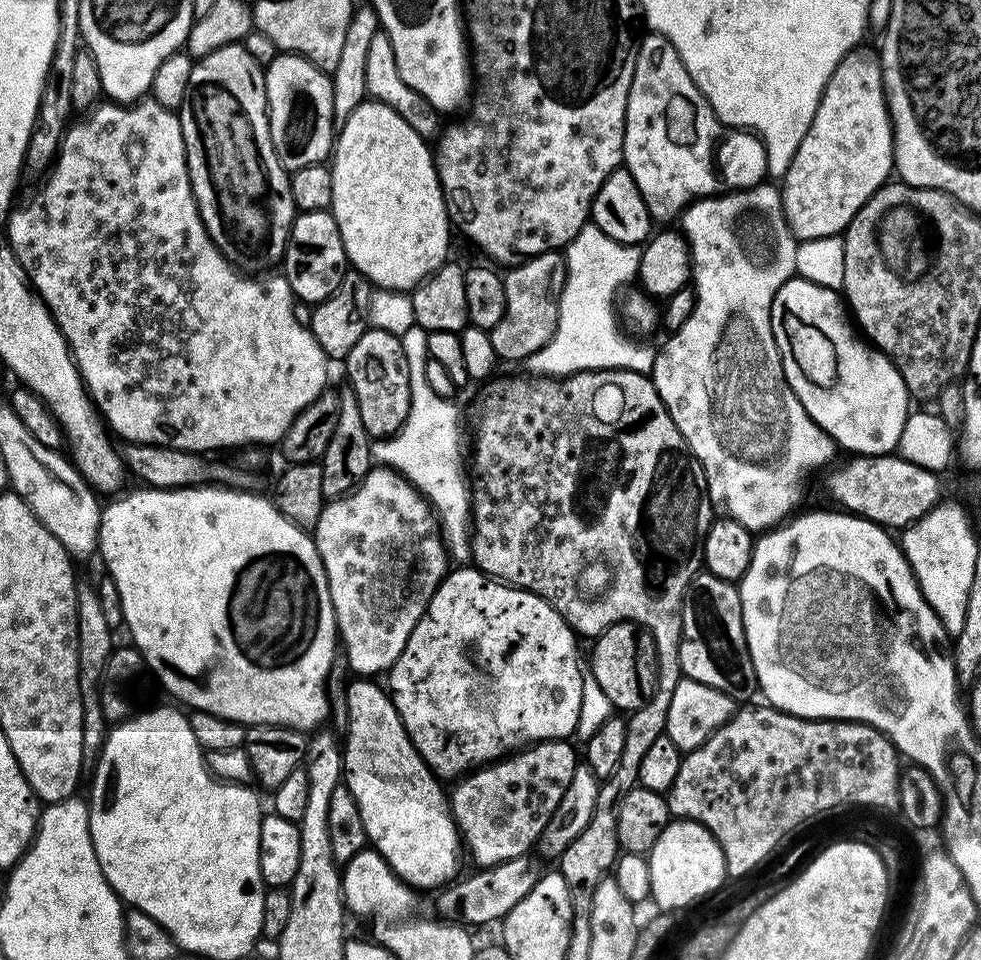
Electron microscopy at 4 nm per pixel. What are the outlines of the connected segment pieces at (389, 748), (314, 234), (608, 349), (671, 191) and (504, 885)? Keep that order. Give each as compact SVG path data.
M356 678L353 681L348 693L342 697L342 703L348 710L348 730L342 736L342 780L358 806L365 837L405 884L416 890L439 889L453 879L451 876L460 864L460 848L462 852L462 837L452 821L446 792L440 789L441 781L412 745L398 710L392 705L391 695L381 685L380 689L375 679Z
M300 212L296 221L292 223L292 233L284 251L282 261L282 275L288 279L288 285L293 297L297 301L315 306L321 304L326 298L340 291L340 284L344 280L345 272L349 271L348 255L342 242L342 234L338 230L338 222L327 212Z
M587 223L583 230L568 244L564 261L568 277L560 295L560 313L552 341L533 356L528 357L529 373L543 374L548 378L563 378L573 372L595 372L624 368L627 372L651 373L656 352L644 344L635 344L620 333L616 295L627 280L635 281L639 270L641 249L635 244L614 242L606 238L594 223Z
M648 34L645 40L639 41L636 50L634 78L630 82L630 94L626 102L622 164L628 169L634 182L638 182L638 190L642 190L642 198L652 212L653 221L668 220L671 216L679 217L693 200L711 196L717 191L712 160L736 160L736 172L740 176L734 177L731 184L736 190L761 183L762 177L768 171L764 141L751 131L737 130L721 124L708 100L690 78L678 50L674 50L674 46L665 36Z
M523 856L508 860L490 869L477 871L478 874L468 877L456 884L443 887L436 895L436 910L443 919L460 921L467 925L488 924L494 920L502 920L533 889L540 877L539 870Z

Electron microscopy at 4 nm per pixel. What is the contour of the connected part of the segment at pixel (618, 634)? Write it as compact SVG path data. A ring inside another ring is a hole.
M621 622L609 624L595 637L594 643L590 674L598 682L598 690L610 698L613 709L624 714L638 711L656 686L656 648L650 648L656 646L654 638L638 624Z

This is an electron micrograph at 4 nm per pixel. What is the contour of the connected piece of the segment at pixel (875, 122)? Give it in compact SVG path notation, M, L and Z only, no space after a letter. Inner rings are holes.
M857 46L851 52L846 53L840 64L834 70L834 74L829 78L827 86L824 87L824 93L820 99L818 110L812 119L810 130L806 134L806 138L802 138L802 142L798 146L798 150L794 154L794 158L788 167L788 173L782 177L782 195L784 197L784 216L788 220L790 230L796 235L797 241L817 240L818 238L826 238L827 236L840 236L848 223L854 218L854 214L858 214L858 210L875 192L883 188L889 183L890 177L894 172L894 145L892 143L892 116L888 112L888 97L884 95L884 69L880 67L880 58L875 51L872 52L865 46Z

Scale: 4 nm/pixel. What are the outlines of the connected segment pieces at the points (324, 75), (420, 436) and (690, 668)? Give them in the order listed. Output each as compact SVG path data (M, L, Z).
M276 54L264 68L264 85L268 103L268 129L274 150L289 173L302 166L323 164L334 151L334 94L329 73L316 68L305 56L295 54Z
M376 288L367 297L367 300L367 323L378 330L386 330L386 334L394 334L401 337L403 354L407 360L411 382L411 408L408 411L406 422L395 436L381 439L375 445L375 459L381 465L387 466L393 472L399 473L404 480L411 484L428 501L439 519L444 543L451 559L456 562L467 561L470 556L470 476L466 471L466 448L464 452L464 432L460 429L460 412L450 401L443 400L428 385L428 378L426 376L426 366L428 367L428 333L424 328L416 326L414 302L411 295L408 292L395 292L389 288Z
M711 574L697 575L692 582L692 587L688 589L688 595L684 598L684 625L682 626L682 634L680 635L680 670L687 679L694 682L702 682L702 686L710 686L714 690L718 690L722 694L732 697L737 702L748 702L752 695L757 695L758 685L756 683L756 671L754 670L754 662L750 658L750 650L746 642L746 630L742 622L742 606L740 605L739 587L731 580L720 580Z

